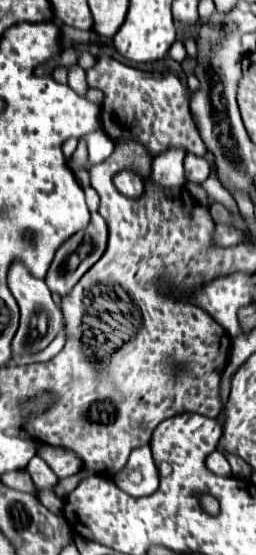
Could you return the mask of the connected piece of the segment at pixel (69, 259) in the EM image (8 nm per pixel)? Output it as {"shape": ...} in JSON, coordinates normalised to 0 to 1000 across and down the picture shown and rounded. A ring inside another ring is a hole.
{"shape":[[[355,384],[348,409],[270,427],[215,456],[176,499],[191,521],[246,535],[387,470],[387,463],[410,456],[410,445],[418,402],[387,384]]]}

